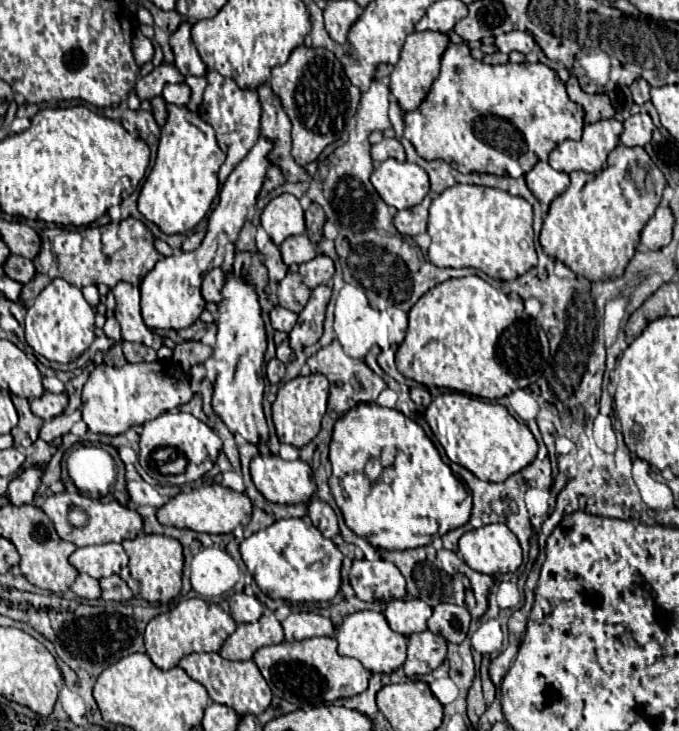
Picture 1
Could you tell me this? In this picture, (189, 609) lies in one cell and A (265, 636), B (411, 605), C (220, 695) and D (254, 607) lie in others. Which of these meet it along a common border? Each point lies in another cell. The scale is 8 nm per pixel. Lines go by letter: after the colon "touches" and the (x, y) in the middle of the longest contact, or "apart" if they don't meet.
A: touches (228, 637)
B: apart
C: touches (197, 652)
D: touches (231, 616)

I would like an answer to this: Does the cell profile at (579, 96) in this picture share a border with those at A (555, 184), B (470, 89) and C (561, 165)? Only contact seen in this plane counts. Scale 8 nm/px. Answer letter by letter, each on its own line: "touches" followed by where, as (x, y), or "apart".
A: apart
B: touches (575, 103)
C: touches (599, 120)

